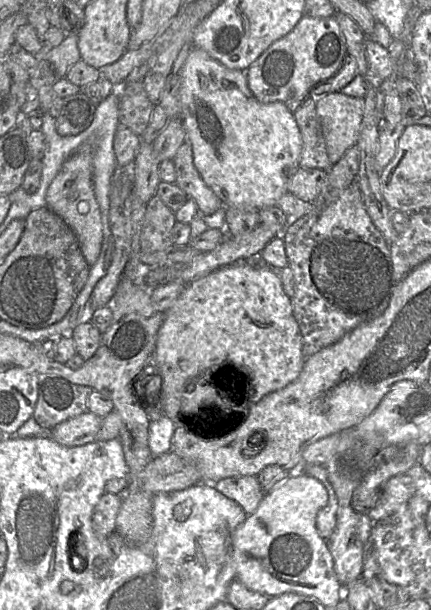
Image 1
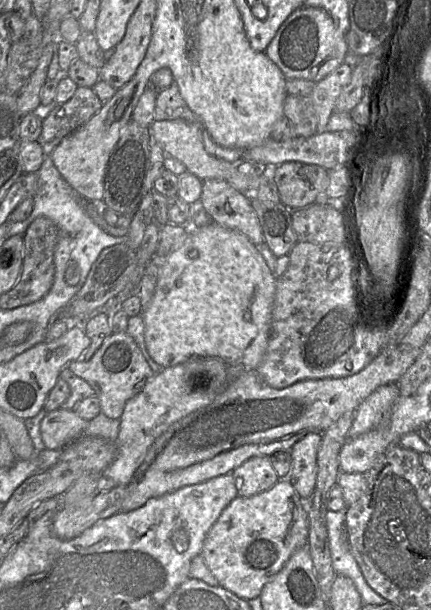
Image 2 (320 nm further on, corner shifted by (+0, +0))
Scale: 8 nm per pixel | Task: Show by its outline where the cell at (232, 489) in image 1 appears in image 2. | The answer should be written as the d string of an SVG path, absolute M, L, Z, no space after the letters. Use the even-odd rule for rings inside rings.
M269 456L251 457L232 472L238 495L250 497L270 489L280 479Z

